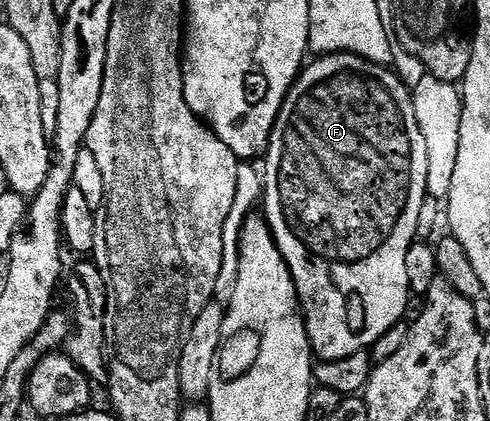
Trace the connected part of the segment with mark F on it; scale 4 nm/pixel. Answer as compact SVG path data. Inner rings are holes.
M335 52L332 56L312 59L299 73L299 79L295 81L281 106L279 117L271 131L271 140L267 144L266 160L267 172L265 170L262 177L261 212L267 227L271 229L271 237L282 260L291 272L291 281L299 295L299 307L303 322L307 325L307 341L311 344L312 353L319 360L336 360L370 349L383 337L385 330L400 323L406 314L409 289L408 279L405 278L405 254L409 254L411 245L416 243L418 214L428 199L425 138L421 138L421 130L417 126L412 93L399 81L390 67L374 64L360 56Z

